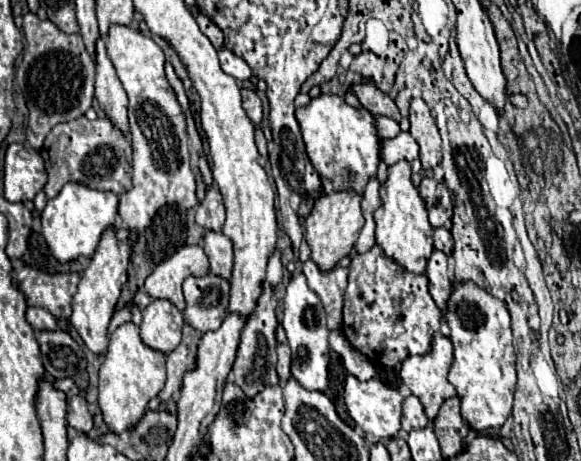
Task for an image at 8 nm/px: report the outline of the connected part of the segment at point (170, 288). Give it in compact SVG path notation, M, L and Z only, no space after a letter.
M183 246L171 258L157 264L147 276L145 290L151 298L165 298L179 310L185 310L183 282L191 276L205 276L209 272L209 260L201 246Z

